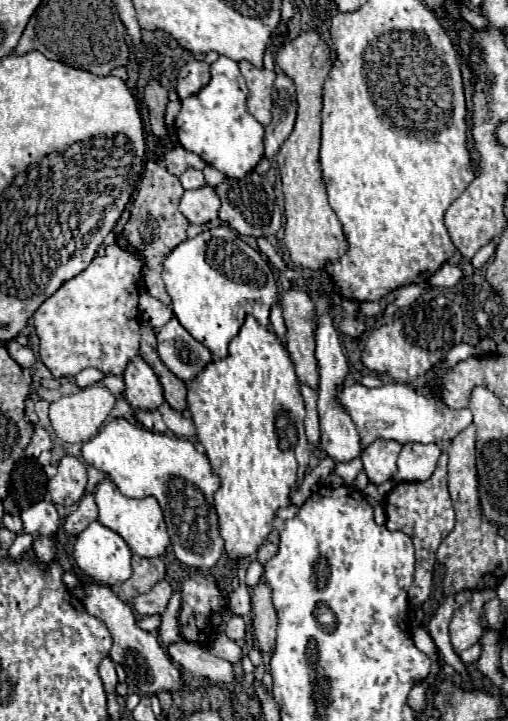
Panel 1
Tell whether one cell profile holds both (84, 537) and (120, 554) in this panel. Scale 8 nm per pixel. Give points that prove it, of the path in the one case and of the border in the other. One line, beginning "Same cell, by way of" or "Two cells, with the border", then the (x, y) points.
Same cell, by way of (94, 557), (113, 563)

